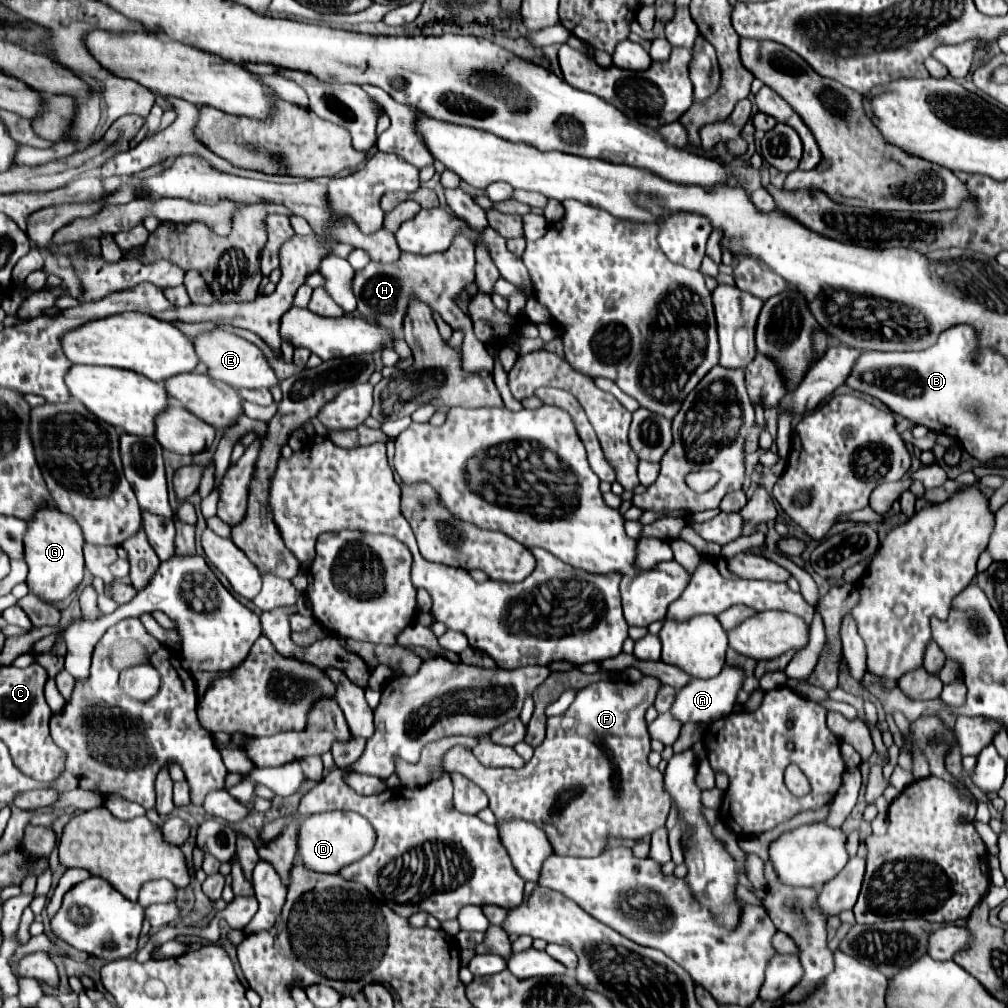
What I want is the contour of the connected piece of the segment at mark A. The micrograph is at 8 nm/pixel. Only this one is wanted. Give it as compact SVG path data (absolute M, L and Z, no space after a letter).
M725 664L719 676L707 678L707 680L695 678L683 690L679 690L677 696L675 696L671 712L683 724L685 722L715 722L715 720L719 720L719 718L723 718L723 716L727 716L731 712L731 708L733 708L733 704L737 700L737 692L743 688L743 682L745 682L743 668Z

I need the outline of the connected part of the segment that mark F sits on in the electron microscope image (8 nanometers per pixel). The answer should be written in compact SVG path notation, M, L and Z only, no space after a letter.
M645 674L637 682L595 682L577 692L577 698L567 712L547 720L547 736L535 748L531 762L527 762L523 768L487 768L465 746L453 746L447 754L443 754L443 770L459 772L471 782L479 784L479 788L483 788L489 796L489 808L497 816L497 822L507 818L533 820L545 830L555 854L591 858L609 848L607 838L611 836L641 840L665 826L671 808L669 794L663 794L663 774L657 768L651 768L647 762L651 746L645 710L655 702L661 686L663 684L659 678Z

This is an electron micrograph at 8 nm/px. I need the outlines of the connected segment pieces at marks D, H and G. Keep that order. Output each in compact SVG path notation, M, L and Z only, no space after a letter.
M321 812L321 814L311 814L303 824L299 832L299 852L297 856L301 862L315 872L325 872L325 874L335 874L343 866L349 866L369 854L375 846L375 830L363 818L361 814L355 812Z
M457 236L449 250L431 256L417 256L411 252L403 252L403 258L391 266L383 266L381 262L371 262L363 270L355 272L353 278L353 294L357 298L357 312L367 318L375 320L387 330L401 334L403 332L403 314L407 314L407 306L413 300L425 302L433 312L441 314L441 318L451 328L461 328L465 332L465 344L461 348L463 354L463 368L469 372L477 370L493 370L493 358L487 354L485 344L479 342L473 334L471 320L463 314L457 306L459 298L463 296L465 288L473 282L475 274L475 246L465 238Z
M41 506L35 512L35 518L27 522L25 542L25 562L29 566L27 586L33 594L43 598L49 604L65 600L83 580L83 532L79 524L69 516L57 510L57 506Z

